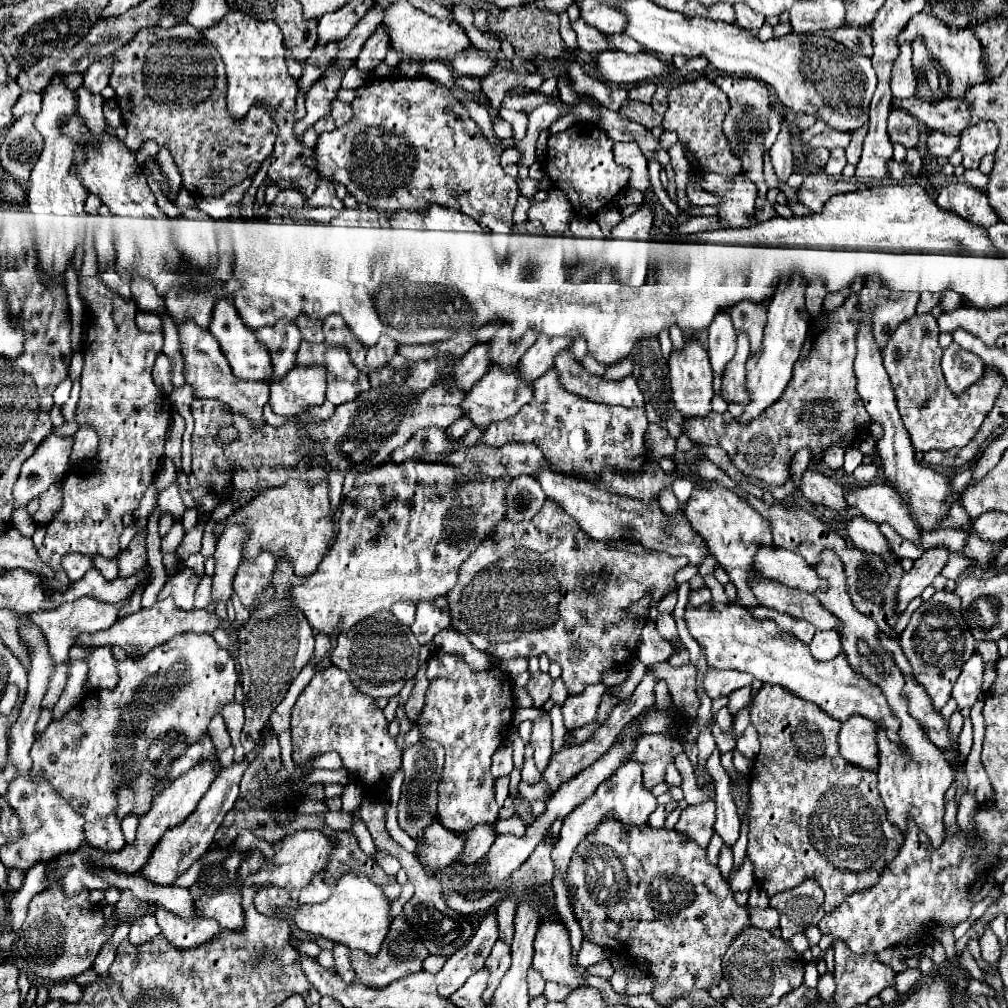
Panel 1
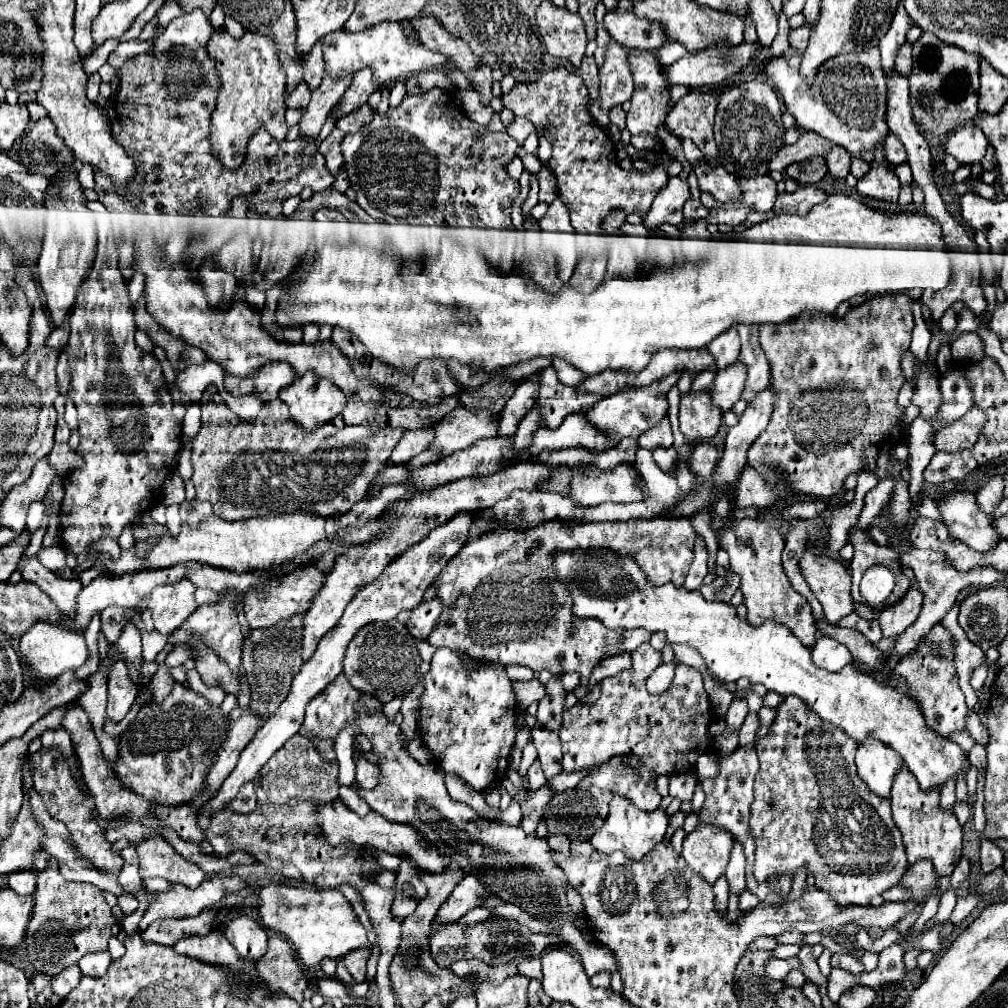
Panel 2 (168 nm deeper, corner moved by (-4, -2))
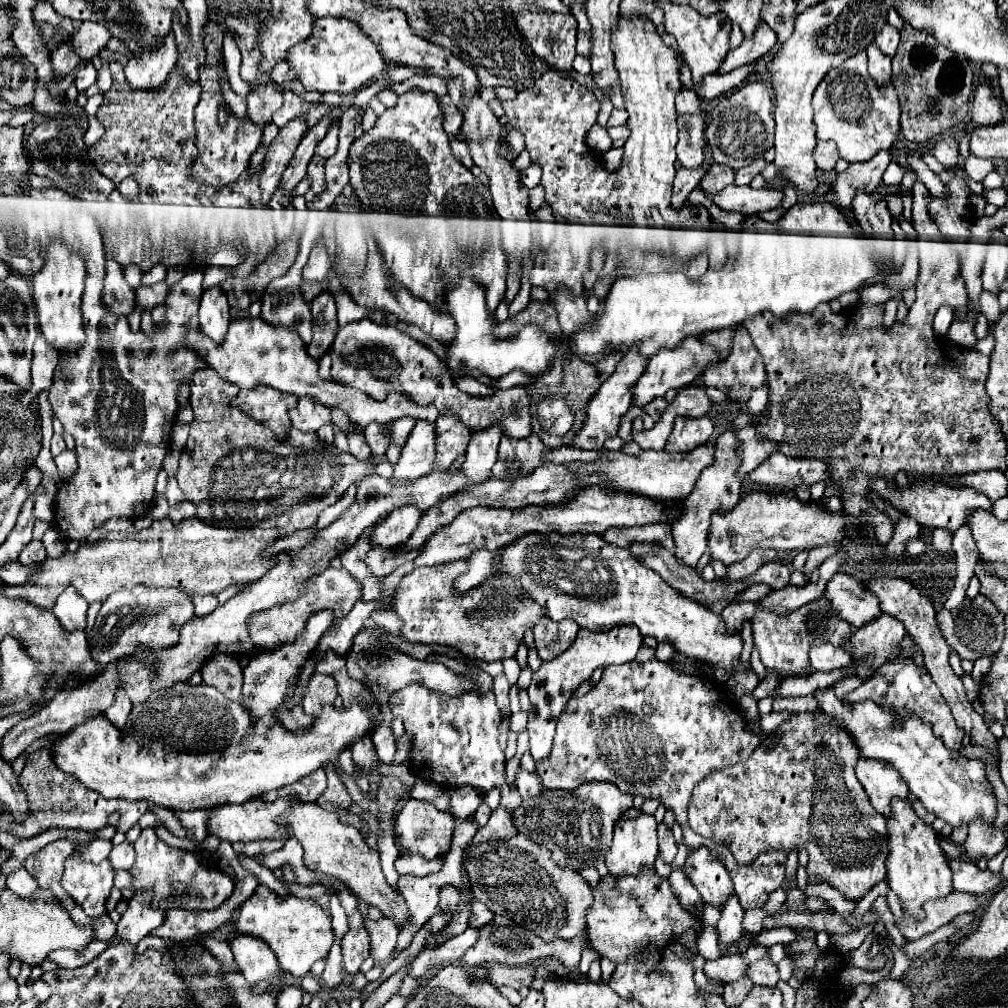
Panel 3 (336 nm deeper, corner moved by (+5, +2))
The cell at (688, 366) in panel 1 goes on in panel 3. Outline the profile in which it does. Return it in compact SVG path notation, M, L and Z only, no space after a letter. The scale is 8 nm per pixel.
M678 417L674 421L674 429L666 441L664 451L670 453L686 453L696 449L698 445L704 445L714 431L714 425L710 417L690 419L690 417Z

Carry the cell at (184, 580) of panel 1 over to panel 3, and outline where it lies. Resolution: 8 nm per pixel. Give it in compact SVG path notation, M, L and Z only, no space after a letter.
M135 585L132 588L122 587L112 593L100 613L100 621L88 631L88 647L90 655L96 663L110 663L114 659L124 657L124 651L132 657L150 651L150 649L168 649L178 643L180 627L194 617L192 597L182 587L146 587Z

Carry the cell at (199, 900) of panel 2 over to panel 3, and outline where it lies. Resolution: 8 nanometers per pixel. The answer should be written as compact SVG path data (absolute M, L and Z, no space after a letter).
M136 893L130 903L128 909L122 913L120 921L116 923L116 935L124 941L130 941L132 945L138 945L138 941L146 935L150 935L150 931L154 931L156 927L162 925L164 921L164 909L152 909L152 893Z

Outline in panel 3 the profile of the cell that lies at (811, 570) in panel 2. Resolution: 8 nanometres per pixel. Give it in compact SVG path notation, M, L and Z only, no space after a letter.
M836 573L830 579L824 597L832 601L832 609L852 627L866 625L866 621L874 621L874 617L882 615L878 597L862 587L858 579L844 573Z

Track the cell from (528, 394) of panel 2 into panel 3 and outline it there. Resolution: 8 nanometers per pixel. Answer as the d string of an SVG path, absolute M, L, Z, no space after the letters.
M494 425L486 431L472 435L466 449L466 461L462 465L462 473L468 479L468 487L486 483L492 477L492 465L498 459L498 445L502 437L500 431L500 425Z

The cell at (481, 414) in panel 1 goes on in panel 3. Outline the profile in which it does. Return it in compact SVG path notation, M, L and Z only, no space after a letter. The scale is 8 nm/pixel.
M416 421L398 463L394 465L392 481L416 481L430 473L436 455L436 433L434 423Z

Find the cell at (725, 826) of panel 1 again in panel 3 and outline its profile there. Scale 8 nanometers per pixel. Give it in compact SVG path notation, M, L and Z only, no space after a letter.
M730 897L728 903L722 909L722 917L716 925L716 933L718 933L718 941L720 941L720 953L726 955L730 951L732 945L740 943L748 931L742 925L742 917L744 917L744 909L738 903L738 897Z

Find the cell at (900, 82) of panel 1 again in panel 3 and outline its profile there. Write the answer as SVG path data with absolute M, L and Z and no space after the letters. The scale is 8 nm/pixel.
M888 23L882 27L882 33L878 33L878 37L876 37L878 49L880 49L884 55L888 55L888 57L892 57L892 55L896 53L898 41L900 41L900 31L894 29L894 27L888 25Z

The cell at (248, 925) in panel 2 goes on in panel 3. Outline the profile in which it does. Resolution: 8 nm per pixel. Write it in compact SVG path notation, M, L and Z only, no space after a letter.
M234 937L230 941L236 963L242 969L242 975L248 983L268 981L272 989L282 987L282 971L270 947L262 943L258 937Z

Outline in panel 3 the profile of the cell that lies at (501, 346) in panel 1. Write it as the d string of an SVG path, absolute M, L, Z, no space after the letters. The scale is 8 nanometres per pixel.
M442 413L436 421L436 459L432 471L444 471L452 465L452 461L464 453L472 433L460 421L456 421L450 413Z

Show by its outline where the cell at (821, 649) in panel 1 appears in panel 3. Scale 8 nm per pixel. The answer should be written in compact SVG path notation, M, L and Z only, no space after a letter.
M832 643L814 645L810 649L810 661L816 671L832 671L832 669L844 669L852 665L850 653L846 653L842 647L836 647Z

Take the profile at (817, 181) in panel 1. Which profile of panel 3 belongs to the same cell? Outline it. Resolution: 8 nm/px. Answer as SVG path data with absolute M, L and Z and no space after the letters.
M728 185L720 193L710 195L704 191L706 197L718 205L724 211L732 213L742 213L742 215L754 215L754 213L764 213L774 209L782 201L782 191L778 189L752 189L752 187L738 187L738 185Z

